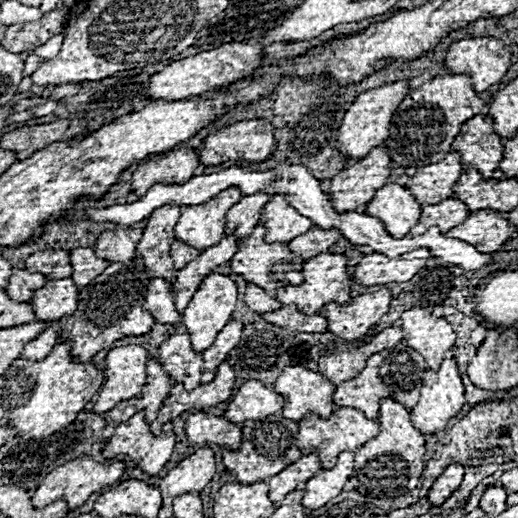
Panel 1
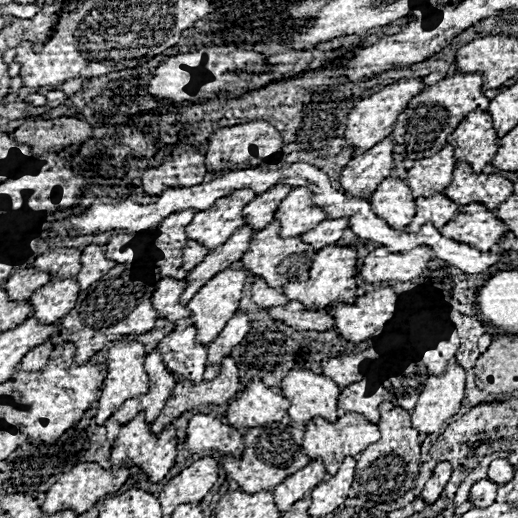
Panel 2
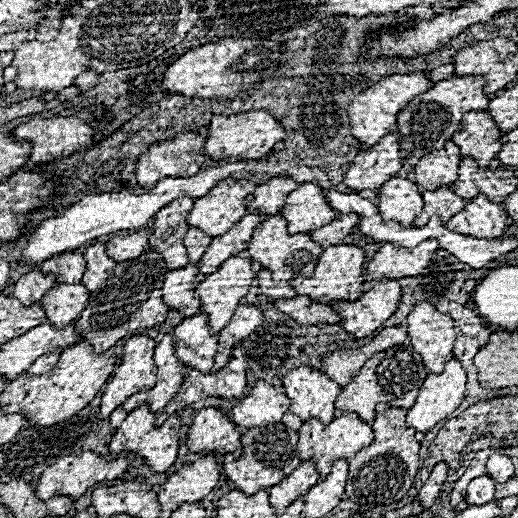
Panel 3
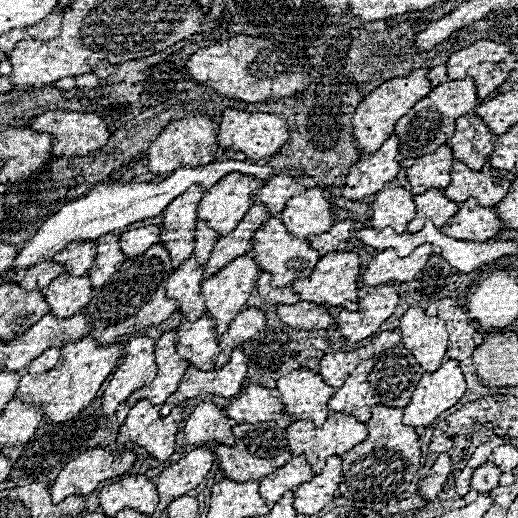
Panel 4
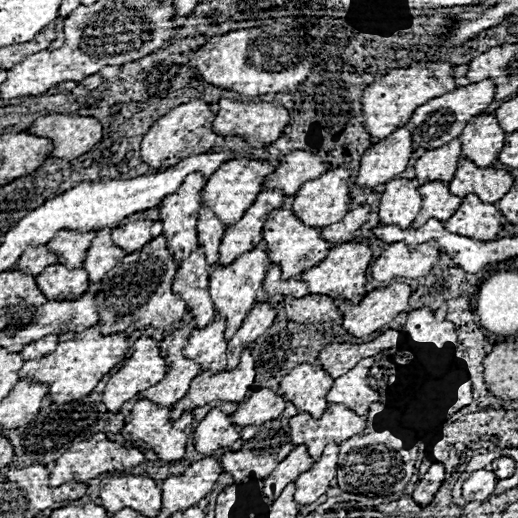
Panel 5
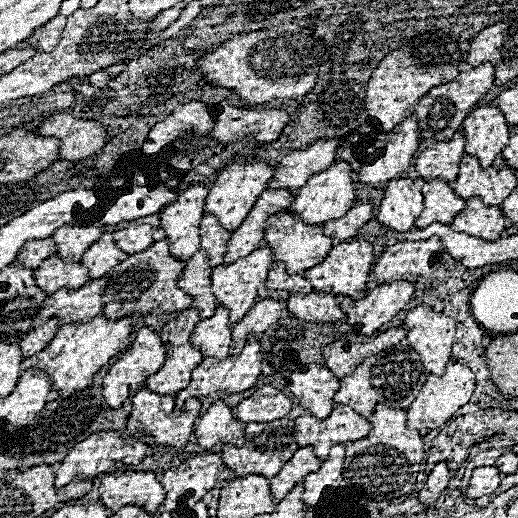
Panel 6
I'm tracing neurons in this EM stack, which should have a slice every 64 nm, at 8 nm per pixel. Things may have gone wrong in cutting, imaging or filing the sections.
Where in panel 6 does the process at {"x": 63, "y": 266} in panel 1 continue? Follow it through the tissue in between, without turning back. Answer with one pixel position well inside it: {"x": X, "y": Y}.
{"x": 72, "y": 242}

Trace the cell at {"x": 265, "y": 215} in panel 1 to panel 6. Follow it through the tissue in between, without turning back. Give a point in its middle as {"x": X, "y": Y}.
{"x": 328, "y": 195}

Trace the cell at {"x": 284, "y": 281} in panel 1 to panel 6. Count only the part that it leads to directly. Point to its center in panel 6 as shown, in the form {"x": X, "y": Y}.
{"x": 299, "y": 247}

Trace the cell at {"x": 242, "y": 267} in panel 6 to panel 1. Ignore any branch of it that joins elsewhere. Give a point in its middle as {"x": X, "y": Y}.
{"x": 212, "y": 308}

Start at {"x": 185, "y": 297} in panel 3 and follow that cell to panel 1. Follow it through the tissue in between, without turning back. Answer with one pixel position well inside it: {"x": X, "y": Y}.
{"x": 159, "y": 301}

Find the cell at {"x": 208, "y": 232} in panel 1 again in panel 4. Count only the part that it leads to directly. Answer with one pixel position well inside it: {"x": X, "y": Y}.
{"x": 223, "y": 207}

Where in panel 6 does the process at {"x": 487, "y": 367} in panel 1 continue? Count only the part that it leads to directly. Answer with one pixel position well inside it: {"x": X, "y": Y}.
{"x": 512, "y": 368}

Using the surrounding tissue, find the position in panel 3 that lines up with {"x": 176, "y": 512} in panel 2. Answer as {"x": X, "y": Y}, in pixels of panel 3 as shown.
{"x": 175, "y": 510}

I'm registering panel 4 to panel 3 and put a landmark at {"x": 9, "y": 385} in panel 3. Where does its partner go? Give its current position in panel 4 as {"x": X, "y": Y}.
{"x": 13, "y": 387}

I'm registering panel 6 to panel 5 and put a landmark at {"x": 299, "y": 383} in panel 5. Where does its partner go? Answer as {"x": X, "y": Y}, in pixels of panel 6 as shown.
{"x": 304, "y": 384}

